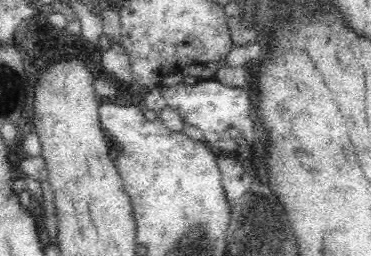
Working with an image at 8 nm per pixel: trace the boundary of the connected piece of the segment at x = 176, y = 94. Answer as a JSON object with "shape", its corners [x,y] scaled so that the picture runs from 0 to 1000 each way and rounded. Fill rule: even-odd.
{"shape":[[[582,305],[542,309],[520,328],[485,320],[466,336],[431,336],[431,367],[445,387],[456,422],[477,434],[491,461],[491,477],[515,484],[536,500],[553,531],[550,559],[566,570],[580,594],[609,594],[631,605],[639,586],[639,551],[615,520],[620,492],[639,496],[650,520],[650,539],[666,551],[668,570],[687,586],[693,555],[706,547],[698,527],[706,523],[695,484],[677,367],[671,352],[655,367],[644,340],[606,336]]]}

